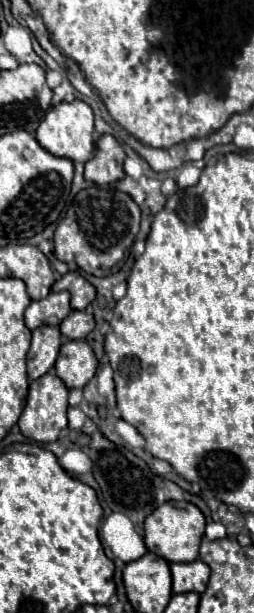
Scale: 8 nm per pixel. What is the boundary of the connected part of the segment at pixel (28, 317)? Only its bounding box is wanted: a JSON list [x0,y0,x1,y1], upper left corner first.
[24,293,72,331]

